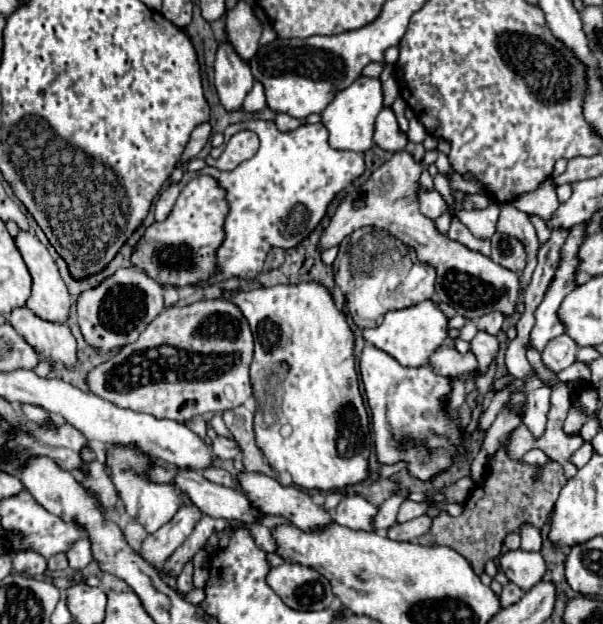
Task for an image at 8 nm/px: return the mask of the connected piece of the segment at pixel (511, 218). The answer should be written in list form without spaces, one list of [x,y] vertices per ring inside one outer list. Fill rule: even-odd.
[[[504,204],[500,208],[496,232],[506,232],[506,234],[516,236],[524,242],[526,254],[528,254],[528,264],[522,272],[522,278],[524,278],[524,286],[526,286],[530,282],[534,268],[536,268],[536,256],[538,256],[538,238],[536,238],[536,230],[534,230],[530,218],[524,212],[516,210],[512,204]]]

